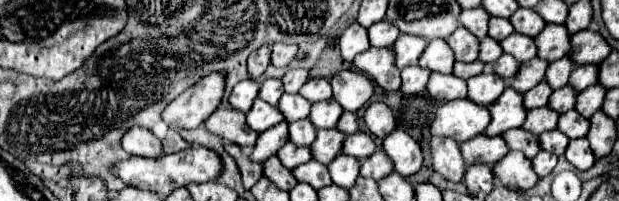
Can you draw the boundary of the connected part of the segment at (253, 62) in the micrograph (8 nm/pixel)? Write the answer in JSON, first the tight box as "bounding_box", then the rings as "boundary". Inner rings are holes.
{"bounding_box":[248,46,270,78],"boundary":[[[262,46],[248,58],[248,74],[250,78],[260,78],[270,64],[270,46]]]}

